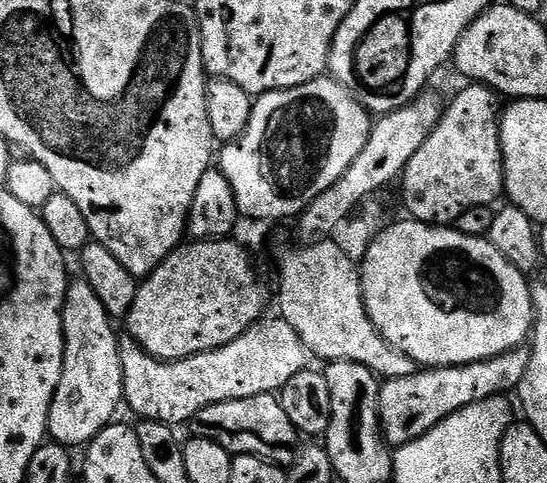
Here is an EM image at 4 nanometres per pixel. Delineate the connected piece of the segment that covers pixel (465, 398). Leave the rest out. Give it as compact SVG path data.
M521 345L486 361L420 369L415 375L383 380L380 384L380 430L383 442L392 449L401 447L430 433L434 425L450 417L450 413L458 413L458 409L466 405L511 396L511 391L513 394L526 377L531 356L531 350Z

